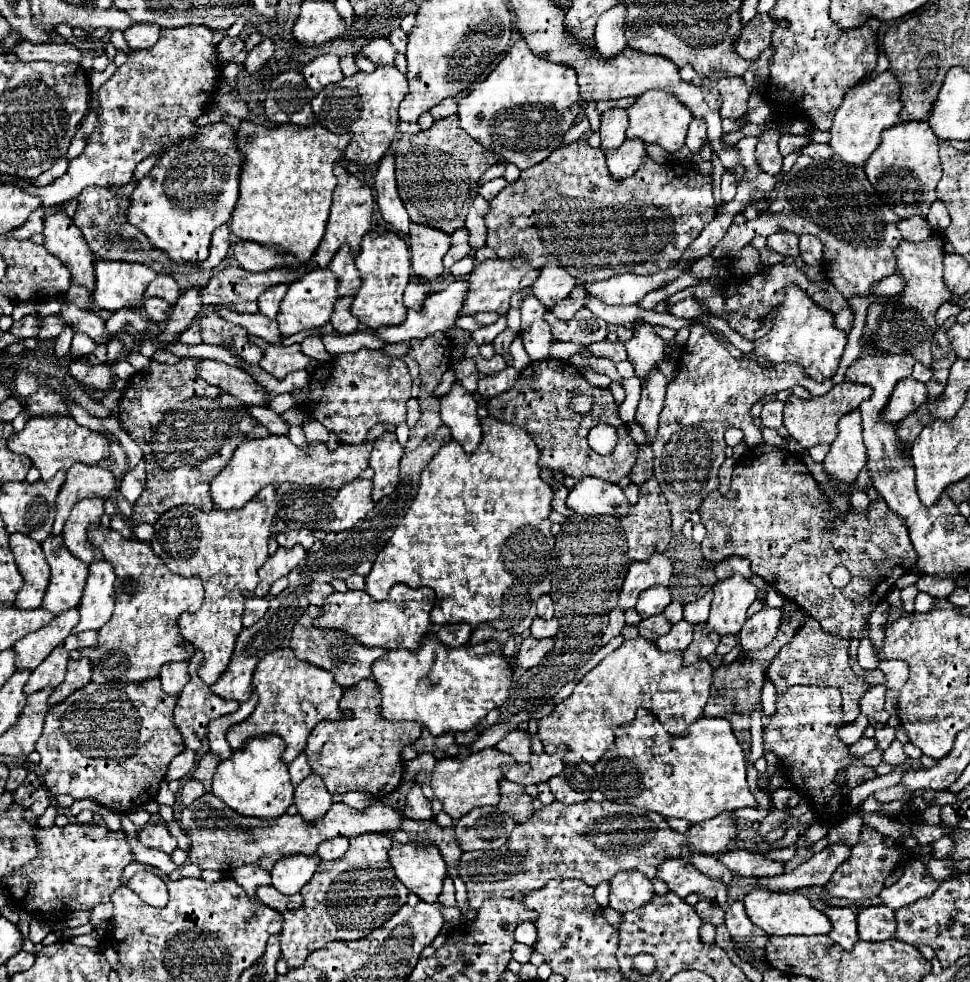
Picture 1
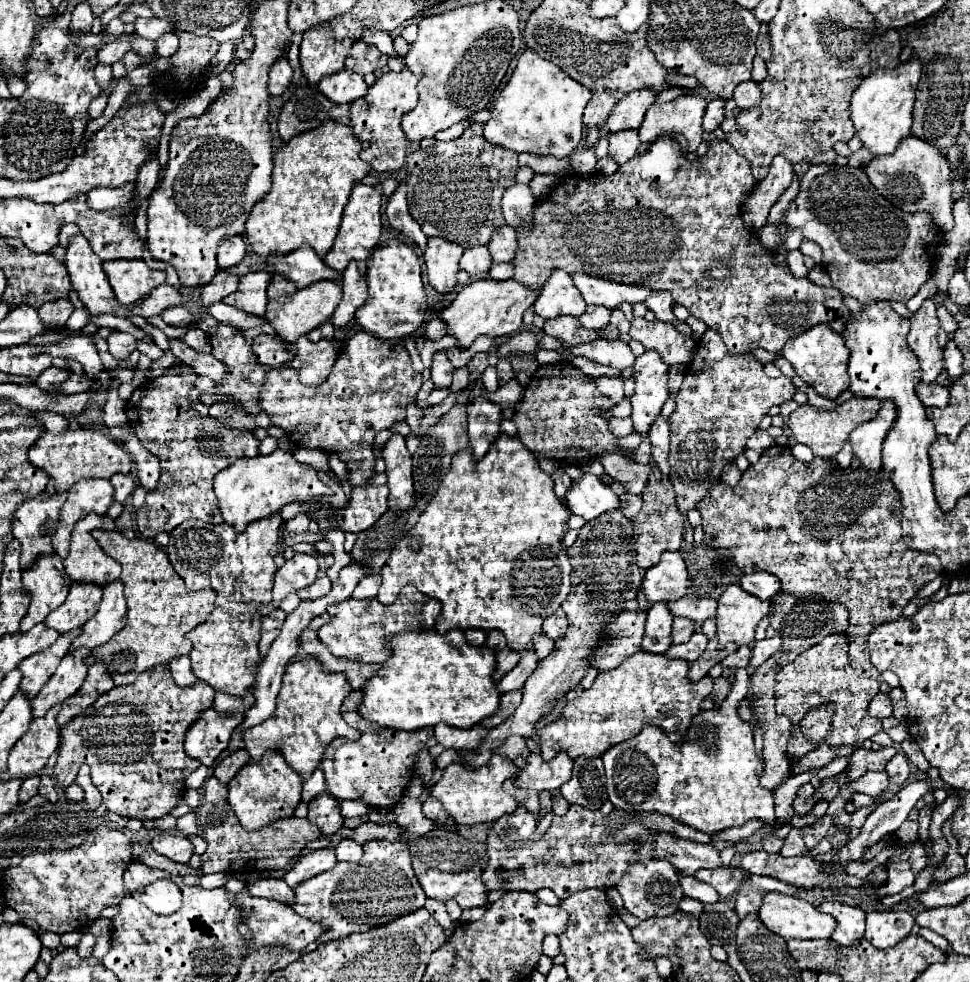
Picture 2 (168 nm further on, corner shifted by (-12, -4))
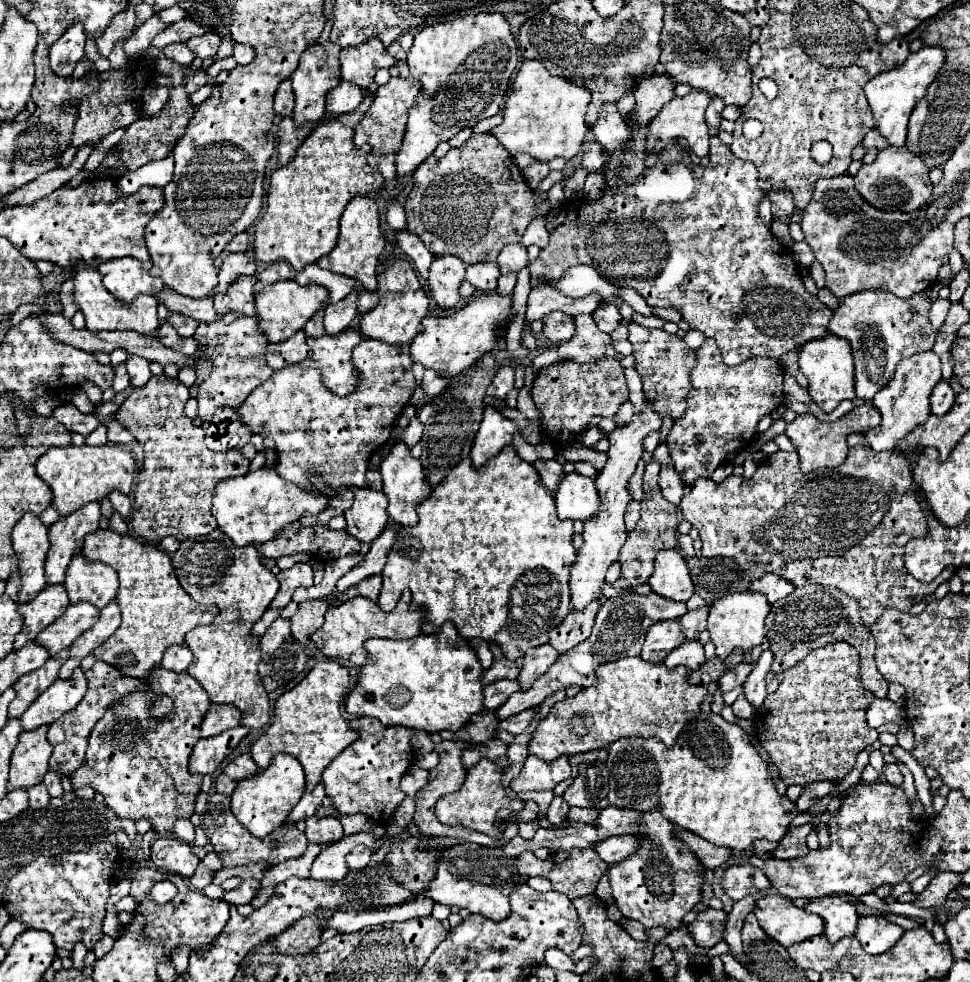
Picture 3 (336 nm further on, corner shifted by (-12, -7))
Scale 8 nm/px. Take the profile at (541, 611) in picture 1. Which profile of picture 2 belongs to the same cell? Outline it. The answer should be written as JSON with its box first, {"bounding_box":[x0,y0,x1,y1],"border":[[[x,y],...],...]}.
{"bounding_box":[543,609,567,639],"border":[[[559,609],[559,611],[555,611],[553,615],[549,615],[549,617],[545,619],[545,623],[543,623],[543,631],[545,631],[545,635],[551,637],[551,639],[557,639],[557,637],[565,635],[565,631],[567,631],[565,611]]]}

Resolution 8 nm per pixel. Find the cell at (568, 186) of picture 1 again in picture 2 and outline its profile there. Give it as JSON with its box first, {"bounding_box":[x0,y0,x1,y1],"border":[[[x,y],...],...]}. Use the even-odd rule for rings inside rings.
{"bounding_box":[511,141,851,353],"border":[[[718,141],[709,145],[709,149],[705,155],[699,157],[699,163],[695,161],[689,161],[681,154],[681,164],[679,167],[671,167],[671,171],[667,173],[667,165],[657,165],[655,163],[651,165],[651,157],[655,157],[655,143],[643,153],[643,155],[637,155],[635,159],[631,159],[631,163],[625,163],[621,169],[617,169],[613,175],[579,175],[579,173],[573,173],[573,175],[567,175],[559,185],[553,187],[553,191],[539,199],[535,205],[533,205],[533,221],[531,221],[531,227],[529,229],[519,229],[517,231],[517,253],[515,253],[515,259],[511,261],[513,267],[515,267],[515,275],[513,279],[521,285],[539,285],[543,287],[543,283],[549,279],[549,275],[553,273],[555,267],[567,271],[567,273],[575,273],[575,271],[583,271],[585,275],[591,275],[591,277],[601,277],[601,279],[609,279],[609,281],[617,281],[617,283],[627,283],[627,285],[643,285],[643,287],[649,287],[653,291],[659,291],[659,289],[667,289],[673,293],[673,301],[679,303],[679,305],[685,305],[691,315],[695,315],[697,319],[701,319],[707,327],[715,329],[727,349],[731,353],[749,353],[751,349],[755,347],[763,347],[771,353],[781,353],[785,341],[793,335],[799,335],[807,329],[811,329],[813,325],[817,323],[835,323],[835,321],[843,321],[843,327],[835,327],[837,333],[845,331],[847,329],[847,323],[851,319],[851,311],[847,309],[845,305],[845,297],[839,295],[839,291],[835,291],[835,287],[819,287],[811,281],[805,281],[805,279],[799,279],[795,277],[787,263],[775,263],[773,259],[773,251],[767,251],[759,239],[755,237],[755,231],[747,229],[743,219],[741,219],[741,205],[745,203],[745,199],[749,197],[751,189],[753,189],[753,175],[751,175],[751,167],[747,165],[747,159],[743,159],[741,155],[735,153],[732,145],[726,141]],[[659,195],[663,195],[663,211],[659,211]]]}

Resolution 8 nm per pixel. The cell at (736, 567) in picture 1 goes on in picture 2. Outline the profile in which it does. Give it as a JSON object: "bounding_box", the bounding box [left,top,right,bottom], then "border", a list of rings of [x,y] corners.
{"bounding_box":[739,571,779,599],"border":[[[755,571],[755,573],[749,573],[749,575],[743,575],[741,577],[741,583],[739,583],[747,593],[751,595],[757,595],[759,599],[771,599],[779,589],[779,579],[771,573],[765,573],[765,571]]]}

